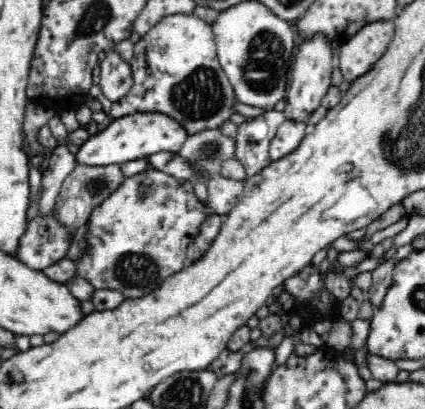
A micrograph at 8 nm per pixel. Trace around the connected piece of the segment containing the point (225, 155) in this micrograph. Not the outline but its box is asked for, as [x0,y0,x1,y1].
[177,128,236,184]

